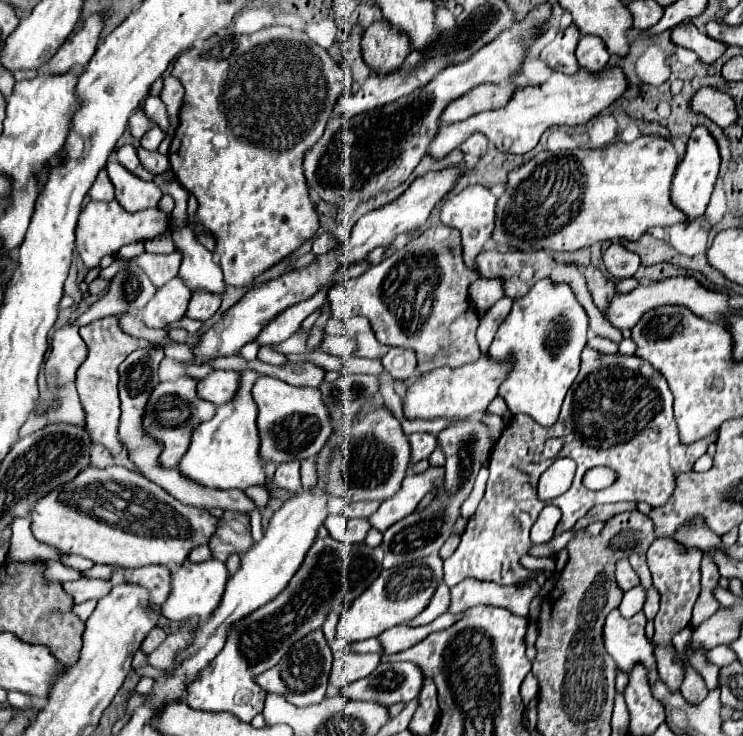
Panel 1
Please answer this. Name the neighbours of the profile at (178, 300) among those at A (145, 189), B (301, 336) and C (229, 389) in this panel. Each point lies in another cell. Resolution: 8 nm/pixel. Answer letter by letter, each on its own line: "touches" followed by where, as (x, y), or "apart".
A: apart
B: apart
C: apart

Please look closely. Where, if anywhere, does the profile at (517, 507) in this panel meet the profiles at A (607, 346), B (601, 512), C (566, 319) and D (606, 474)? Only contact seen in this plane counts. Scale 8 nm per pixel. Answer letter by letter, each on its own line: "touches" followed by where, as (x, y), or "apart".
A: touches (600, 351)
B: touches (603, 503)
C: touches (562, 401)
D: touches (601, 488)

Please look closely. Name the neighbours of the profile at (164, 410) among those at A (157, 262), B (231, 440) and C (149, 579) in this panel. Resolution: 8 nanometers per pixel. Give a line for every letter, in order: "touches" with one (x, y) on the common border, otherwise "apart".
A: apart
B: touches (191, 435)
C: apart

